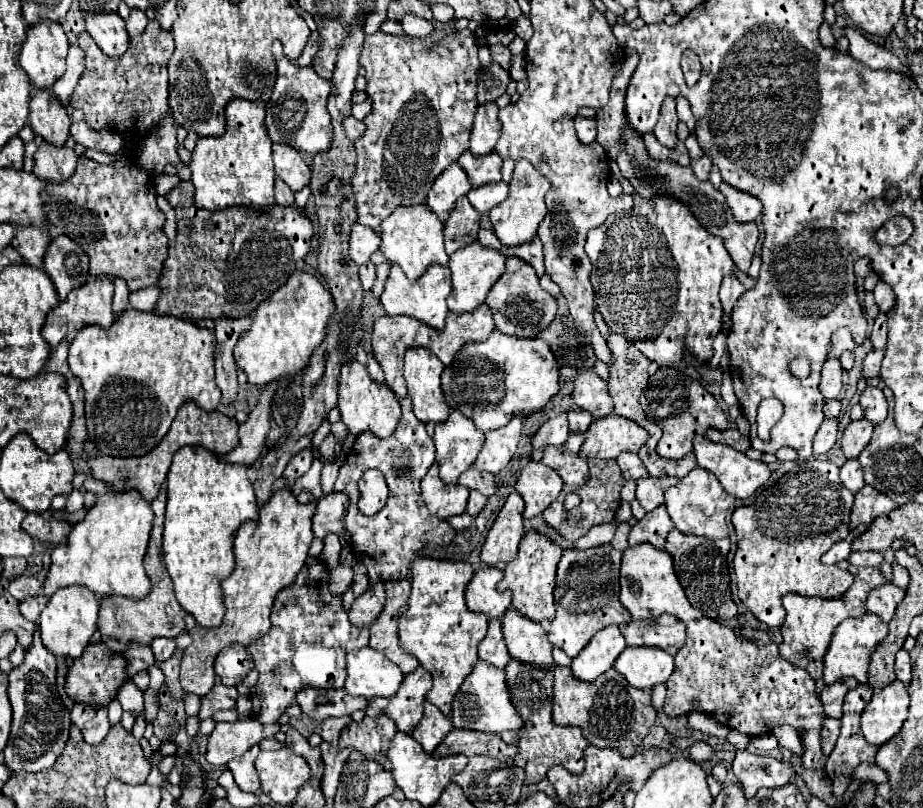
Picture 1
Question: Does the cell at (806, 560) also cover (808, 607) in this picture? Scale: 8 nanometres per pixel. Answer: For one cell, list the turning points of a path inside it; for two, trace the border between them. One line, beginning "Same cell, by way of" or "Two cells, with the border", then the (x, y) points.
Two cells, with the border (785, 622), (786, 611), (782, 604), (782, 598), (786, 594), (801, 594), (802, 596), (807, 597), (823, 598), (824, 600), (836, 599)

